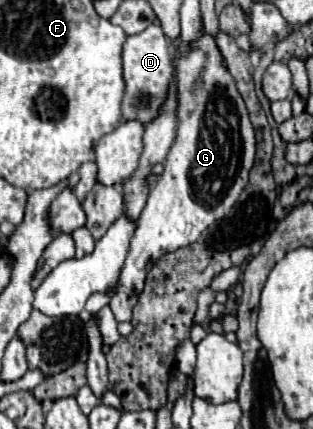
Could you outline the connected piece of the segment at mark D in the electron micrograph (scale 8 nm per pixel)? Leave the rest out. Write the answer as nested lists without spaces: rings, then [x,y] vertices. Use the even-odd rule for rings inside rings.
[[[150,25],[142,33],[130,35],[122,47],[122,69],[124,69],[124,99],[122,99],[122,121],[140,121],[148,125],[160,115],[164,101],[168,99],[168,87],[174,77],[170,43],[162,33],[160,25]]]

